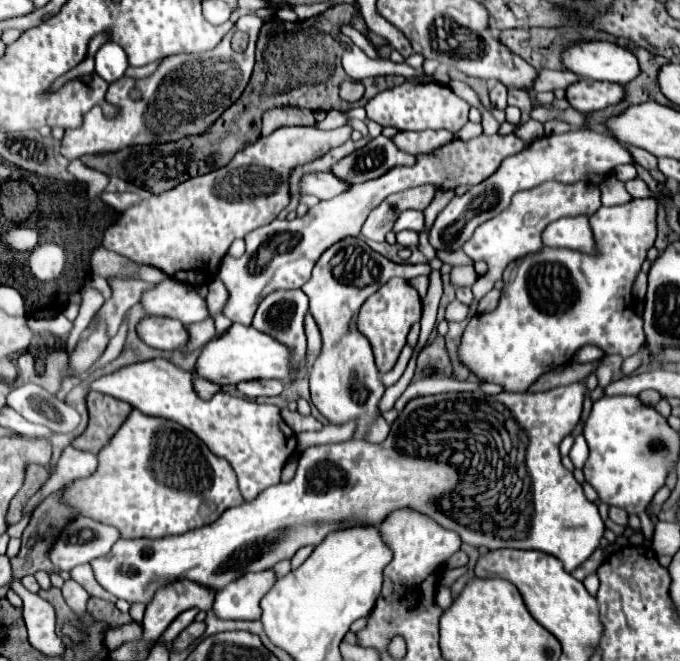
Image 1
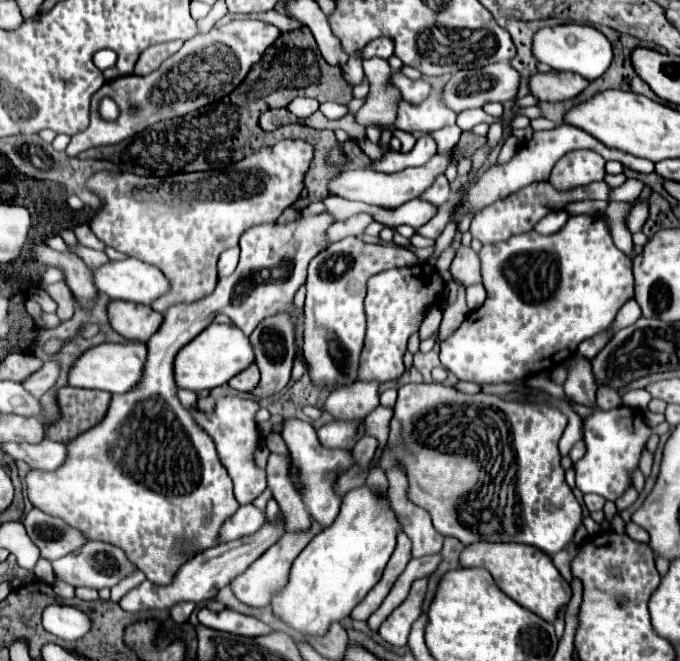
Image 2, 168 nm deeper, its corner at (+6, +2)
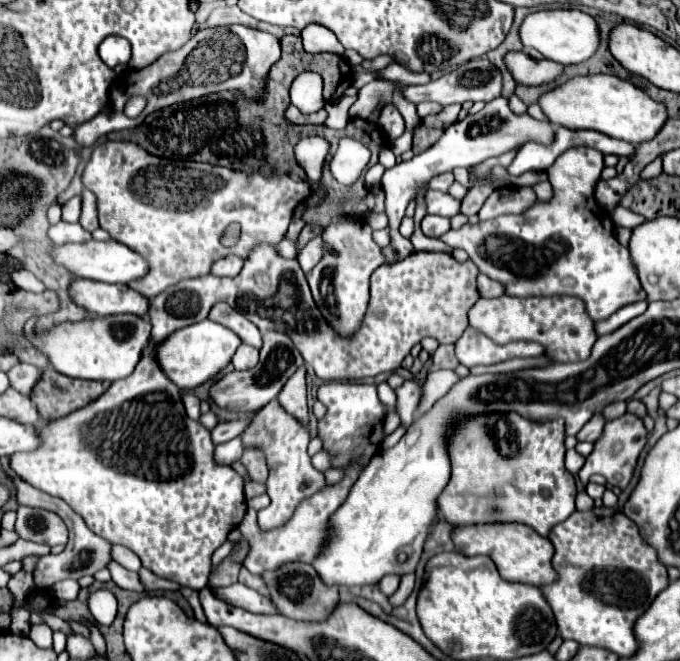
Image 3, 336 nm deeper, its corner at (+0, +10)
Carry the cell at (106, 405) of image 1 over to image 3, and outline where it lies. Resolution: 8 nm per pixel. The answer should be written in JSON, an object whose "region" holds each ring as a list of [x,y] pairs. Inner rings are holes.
{"region":[[[49,368],[43,372],[43,378],[31,392],[31,400],[37,406],[43,420],[53,422],[61,416],[67,416],[91,402],[95,402],[111,382],[89,382],[67,378],[57,370]]]}

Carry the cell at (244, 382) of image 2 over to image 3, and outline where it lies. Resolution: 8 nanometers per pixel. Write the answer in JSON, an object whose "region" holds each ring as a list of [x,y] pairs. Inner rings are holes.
{"region":[[[241,344],[233,356],[233,366],[235,370],[249,370],[249,368],[255,368],[257,362],[259,362],[259,350],[253,348],[253,346],[247,346],[247,344]]]}

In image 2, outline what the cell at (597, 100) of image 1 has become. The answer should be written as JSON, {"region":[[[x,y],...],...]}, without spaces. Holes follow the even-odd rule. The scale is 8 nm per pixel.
{"region":[[[537,72],[529,80],[529,90],[535,98],[547,100],[547,102],[557,102],[557,100],[567,100],[577,96],[583,88],[587,88],[589,80],[581,78],[579,74],[571,72]]]}

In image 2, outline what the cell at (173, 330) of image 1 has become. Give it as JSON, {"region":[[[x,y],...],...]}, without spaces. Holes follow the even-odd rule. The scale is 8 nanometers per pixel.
{"region":[[[111,300],[107,306],[107,318],[117,334],[137,342],[147,342],[147,338],[159,328],[159,320],[163,320],[163,316],[149,306],[125,300]]]}

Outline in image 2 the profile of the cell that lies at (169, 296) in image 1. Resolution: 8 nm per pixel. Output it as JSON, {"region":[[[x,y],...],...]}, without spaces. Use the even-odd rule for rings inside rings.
{"region":[[[137,258],[109,260],[99,268],[91,268],[91,276],[95,288],[113,300],[131,300],[149,306],[169,290],[163,272]]]}

